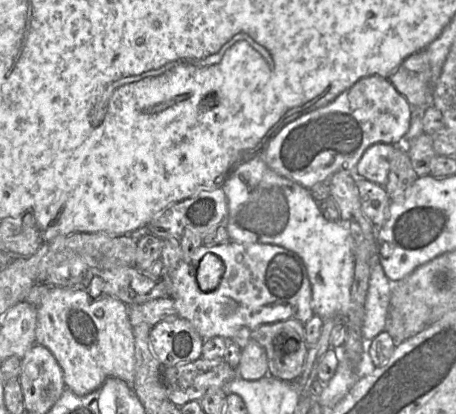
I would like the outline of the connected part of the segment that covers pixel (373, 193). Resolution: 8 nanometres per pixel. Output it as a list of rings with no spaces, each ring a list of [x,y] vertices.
[[[357,178],[361,207],[370,223],[380,228],[388,217],[390,198],[385,188],[365,178]]]

